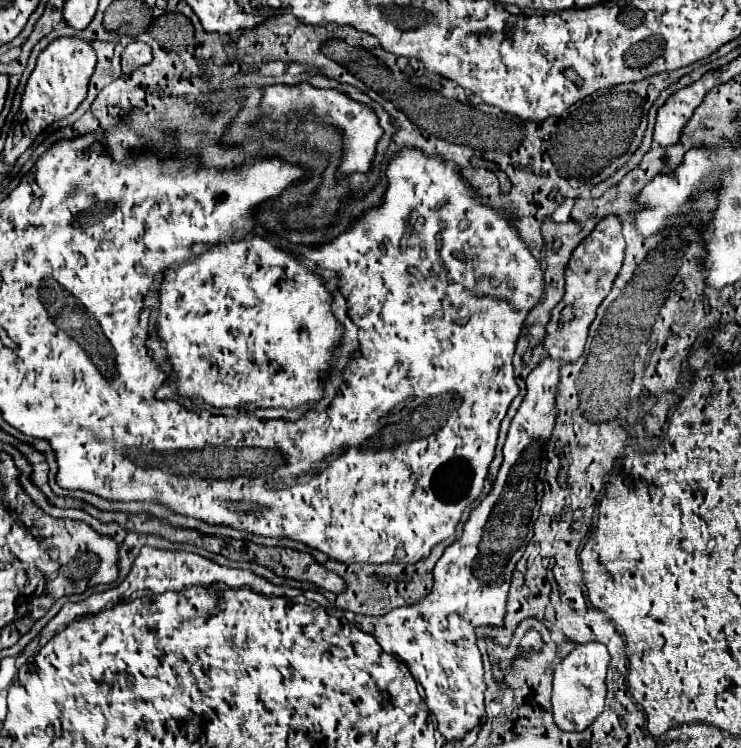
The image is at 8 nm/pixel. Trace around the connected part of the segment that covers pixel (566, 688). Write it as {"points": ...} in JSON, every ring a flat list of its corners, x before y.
{"points":[[586,642,576,646,566,658,562,658,554,666,552,706,554,706,554,722,560,730,582,732,602,712,604,696,606,696,604,678,606,678,608,662,610,662,610,654,602,642]]}

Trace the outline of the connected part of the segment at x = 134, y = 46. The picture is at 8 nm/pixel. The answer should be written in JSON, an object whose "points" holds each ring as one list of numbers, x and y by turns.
{"points":[[130,42,122,52,122,72,130,74,132,70,148,64,152,60,150,46,142,42]]}

